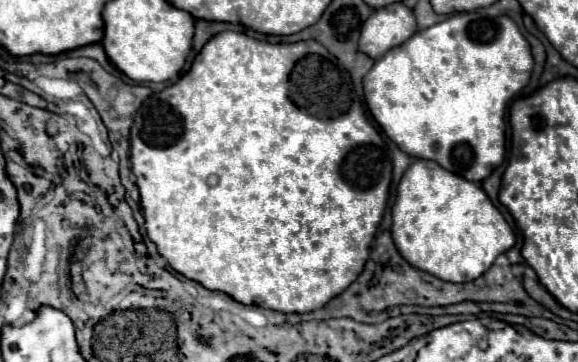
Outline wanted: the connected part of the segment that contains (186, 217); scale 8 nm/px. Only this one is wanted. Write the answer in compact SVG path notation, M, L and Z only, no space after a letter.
M222 31L202 47L190 71L180 81L142 103L130 131L130 163L140 189L148 237L156 243L160 255L172 265L174 271L198 281L210 291L222 291L244 305L258 305L280 313L316 311L356 281L364 269L370 243L386 209L392 181L392 161L382 135L368 121L366 111L348 79L350 77L344 67L340 67L338 59L330 51L326 55L326 47L318 41L298 41L290 45L268 43L246 33Z

